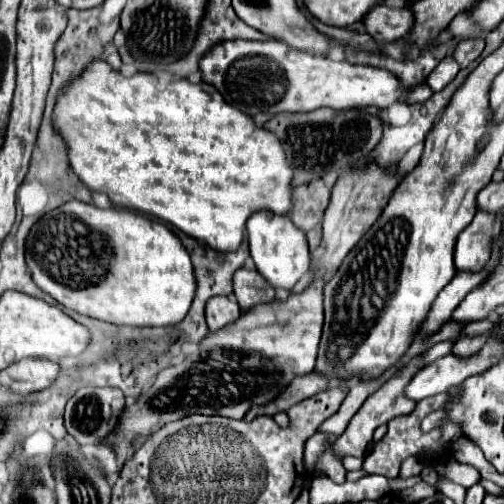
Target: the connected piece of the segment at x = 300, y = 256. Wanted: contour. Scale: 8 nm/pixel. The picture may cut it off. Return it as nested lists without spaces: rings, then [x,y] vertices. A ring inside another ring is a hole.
[[[258,211],[254,213],[246,223],[248,243],[250,243],[250,255],[254,259],[254,265],[258,273],[272,285],[282,289],[292,289],[302,275],[308,273],[310,267],[310,251],[306,235],[294,227],[290,217],[274,215],[270,211]]]

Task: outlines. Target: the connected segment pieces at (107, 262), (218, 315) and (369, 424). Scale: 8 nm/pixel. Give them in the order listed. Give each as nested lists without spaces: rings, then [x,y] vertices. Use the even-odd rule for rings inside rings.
[[[70,201],[46,213],[26,239],[26,263],[34,283],[52,295],[60,305],[112,325],[130,327],[170,327],[178,325],[194,301],[196,279],[188,249],[182,241],[156,219],[126,211],[98,209],[96,205]]]
[[[214,297],[206,303],[206,323],[212,333],[224,329],[240,317],[240,307],[232,297]]]
[[[420,357],[412,359],[402,371],[398,371],[390,381],[386,381],[382,387],[380,387],[380,393],[373,393],[363,403],[362,407],[352,417],[346,431],[334,441],[334,451],[336,455],[354,455],[354,457],[366,457],[372,449],[372,435],[374,435],[374,429],[388,423],[392,417],[396,415],[408,415],[410,411],[414,411],[416,402],[410,401],[404,397],[404,387],[406,383],[412,379],[412,375],[420,369]]]

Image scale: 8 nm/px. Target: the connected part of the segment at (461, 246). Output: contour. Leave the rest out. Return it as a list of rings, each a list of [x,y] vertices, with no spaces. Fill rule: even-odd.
[[[478,211],[472,223],[460,231],[454,249],[458,269],[478,271],[490,259],[490,239],[500,231],[500,221],[494,213]]]

